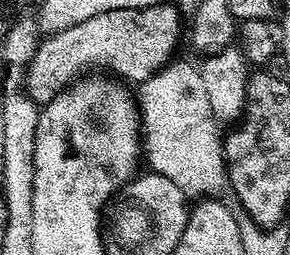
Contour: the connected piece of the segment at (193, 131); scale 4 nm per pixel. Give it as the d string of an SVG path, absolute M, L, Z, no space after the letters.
M178 60L176 63L170 63L165 68L160 69L153 77L149 77L146 81L140 82L139 89L141 89L141 97L139 93L139 112L141 114L141 128L143 130L143 157L147 162L148 168L152 172L163 175L167 179L171 179L171 183L175 183L175 187L179 187L187 195L194 195L193 193L201 193L197 195L204 195L209 199L217 199L222 196L221 192L226 192L229 184L229 176L225 170L225 147L223 144L223 133L219 128L219 122L211 111L210 100L207 95L207 86L203 83L203 75L200 68L196 64L188 65L187 62Z

